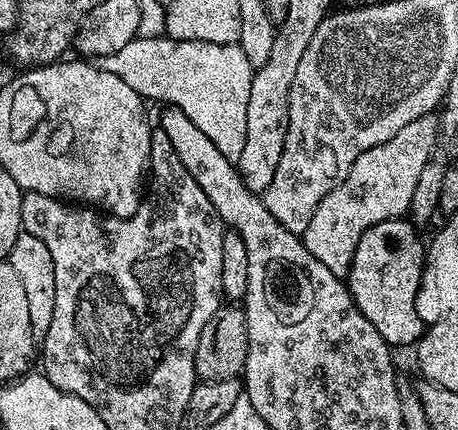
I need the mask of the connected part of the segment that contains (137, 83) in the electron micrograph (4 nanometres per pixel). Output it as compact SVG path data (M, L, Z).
M164 34L144 36L127 42L119 54L100 57L99 67L123 78L146 101L165 100L161 102L183 110L211 138L219 154L235 162L247 142L247 101L255 71L247 54L238 43L170 40Z

